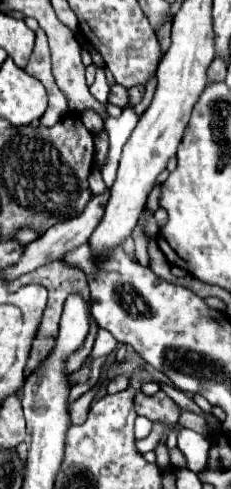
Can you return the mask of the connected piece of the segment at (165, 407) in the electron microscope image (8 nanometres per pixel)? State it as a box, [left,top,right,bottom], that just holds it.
[135,390,181,424]

